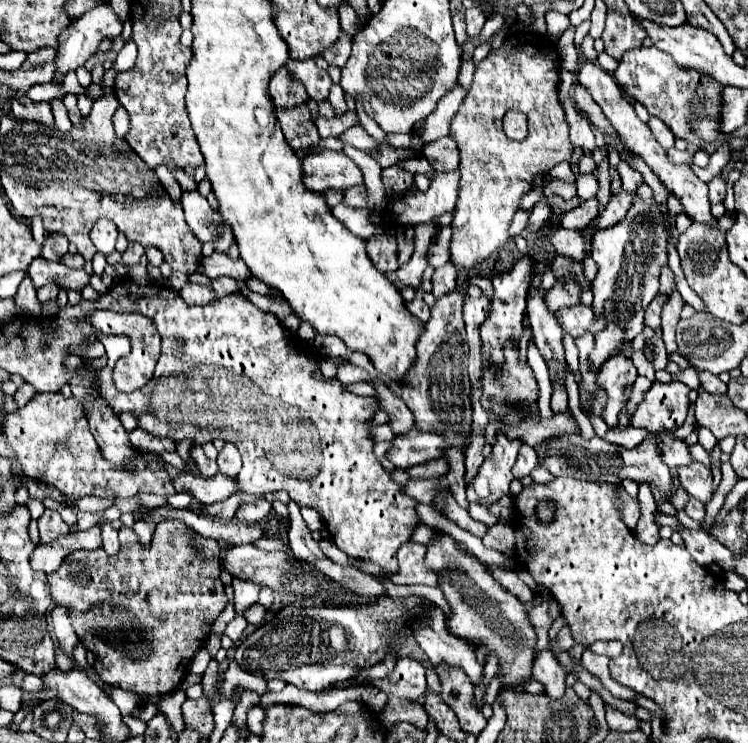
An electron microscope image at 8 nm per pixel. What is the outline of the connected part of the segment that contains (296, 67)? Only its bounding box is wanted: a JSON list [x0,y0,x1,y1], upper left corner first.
[286,59,332,101]

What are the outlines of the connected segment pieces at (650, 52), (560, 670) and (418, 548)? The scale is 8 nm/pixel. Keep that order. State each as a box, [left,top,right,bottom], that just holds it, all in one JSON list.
[[614,47,724,147],[534,649,566,699],[391,541,436,585]]

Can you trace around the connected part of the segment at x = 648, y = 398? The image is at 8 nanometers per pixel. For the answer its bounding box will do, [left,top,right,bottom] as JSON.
[632,383,690,433]

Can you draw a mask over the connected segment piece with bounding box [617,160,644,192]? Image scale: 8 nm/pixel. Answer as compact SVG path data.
M621 160L617 166L622 179L622 188L632 192L644 184L641 174L633 170L625 161Z

